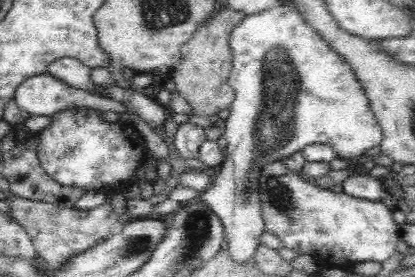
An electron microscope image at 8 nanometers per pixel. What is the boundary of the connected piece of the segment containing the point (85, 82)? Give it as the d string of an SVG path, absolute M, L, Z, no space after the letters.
M64 57L48 65L47 72L54 78L73 86L74 88L89 90L95 93L90 67L72 57Z

